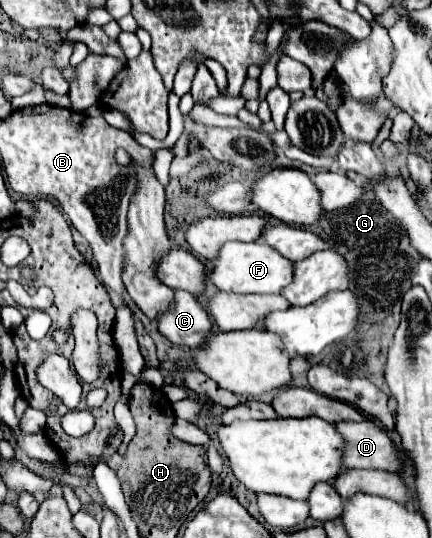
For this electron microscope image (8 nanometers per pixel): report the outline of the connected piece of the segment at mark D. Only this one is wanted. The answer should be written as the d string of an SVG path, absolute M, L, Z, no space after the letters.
M338 422L336 430L344 440L342 464L346 468L376 468L388 472L400 468L388 434L374 422Z

